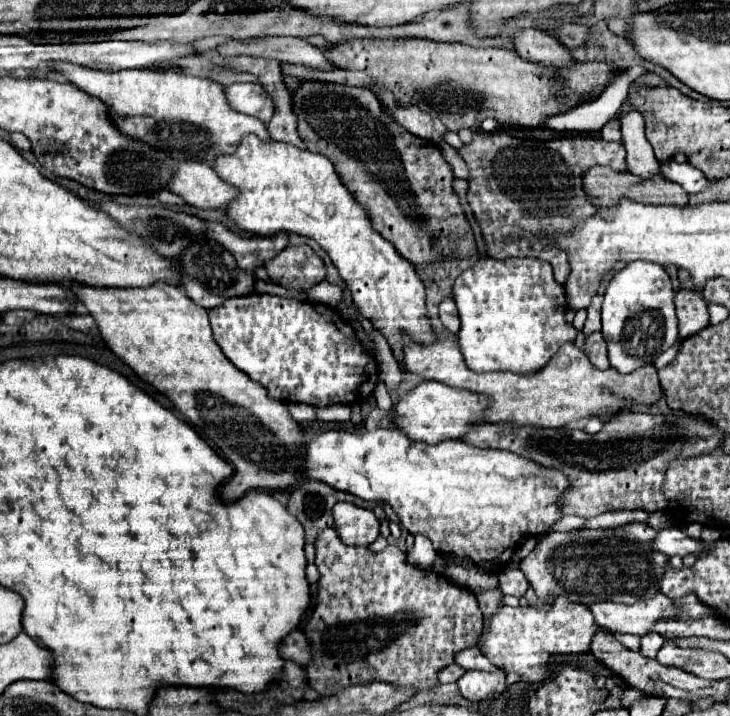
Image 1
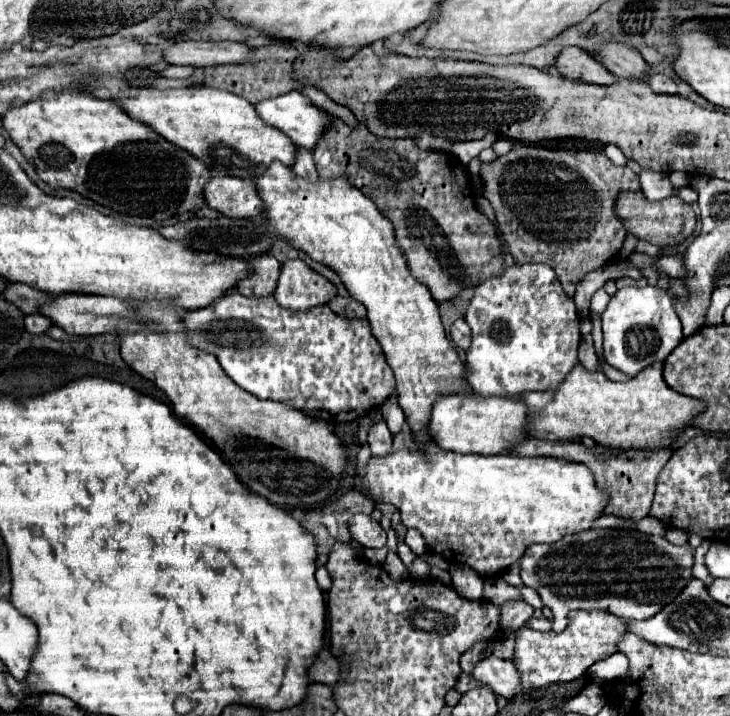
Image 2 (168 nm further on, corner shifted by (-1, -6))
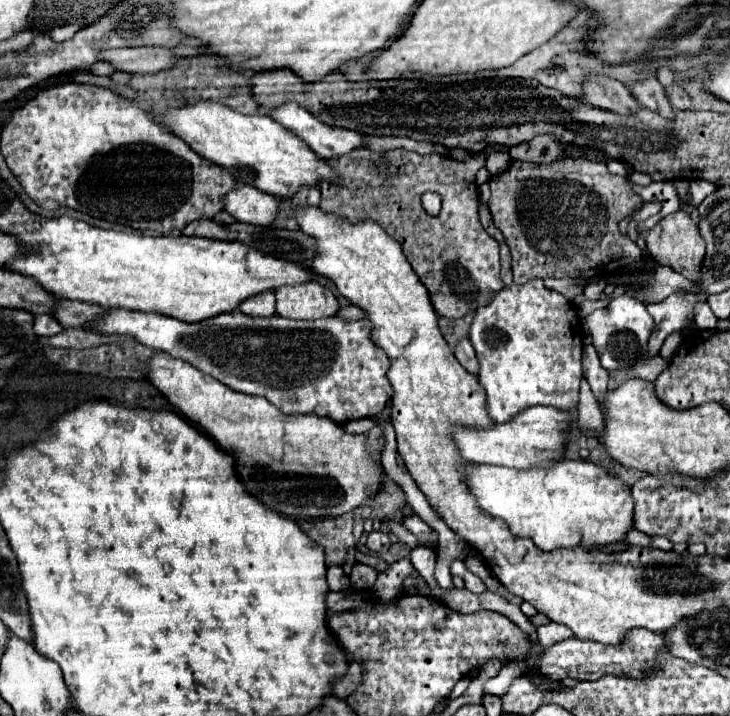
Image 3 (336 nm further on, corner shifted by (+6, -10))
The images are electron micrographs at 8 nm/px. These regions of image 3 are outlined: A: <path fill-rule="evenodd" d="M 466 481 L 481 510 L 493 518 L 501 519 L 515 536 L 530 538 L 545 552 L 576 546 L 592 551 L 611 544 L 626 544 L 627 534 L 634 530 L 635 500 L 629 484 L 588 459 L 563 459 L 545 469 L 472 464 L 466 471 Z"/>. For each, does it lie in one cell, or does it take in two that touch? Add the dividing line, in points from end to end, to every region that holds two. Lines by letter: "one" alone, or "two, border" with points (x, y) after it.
A: one

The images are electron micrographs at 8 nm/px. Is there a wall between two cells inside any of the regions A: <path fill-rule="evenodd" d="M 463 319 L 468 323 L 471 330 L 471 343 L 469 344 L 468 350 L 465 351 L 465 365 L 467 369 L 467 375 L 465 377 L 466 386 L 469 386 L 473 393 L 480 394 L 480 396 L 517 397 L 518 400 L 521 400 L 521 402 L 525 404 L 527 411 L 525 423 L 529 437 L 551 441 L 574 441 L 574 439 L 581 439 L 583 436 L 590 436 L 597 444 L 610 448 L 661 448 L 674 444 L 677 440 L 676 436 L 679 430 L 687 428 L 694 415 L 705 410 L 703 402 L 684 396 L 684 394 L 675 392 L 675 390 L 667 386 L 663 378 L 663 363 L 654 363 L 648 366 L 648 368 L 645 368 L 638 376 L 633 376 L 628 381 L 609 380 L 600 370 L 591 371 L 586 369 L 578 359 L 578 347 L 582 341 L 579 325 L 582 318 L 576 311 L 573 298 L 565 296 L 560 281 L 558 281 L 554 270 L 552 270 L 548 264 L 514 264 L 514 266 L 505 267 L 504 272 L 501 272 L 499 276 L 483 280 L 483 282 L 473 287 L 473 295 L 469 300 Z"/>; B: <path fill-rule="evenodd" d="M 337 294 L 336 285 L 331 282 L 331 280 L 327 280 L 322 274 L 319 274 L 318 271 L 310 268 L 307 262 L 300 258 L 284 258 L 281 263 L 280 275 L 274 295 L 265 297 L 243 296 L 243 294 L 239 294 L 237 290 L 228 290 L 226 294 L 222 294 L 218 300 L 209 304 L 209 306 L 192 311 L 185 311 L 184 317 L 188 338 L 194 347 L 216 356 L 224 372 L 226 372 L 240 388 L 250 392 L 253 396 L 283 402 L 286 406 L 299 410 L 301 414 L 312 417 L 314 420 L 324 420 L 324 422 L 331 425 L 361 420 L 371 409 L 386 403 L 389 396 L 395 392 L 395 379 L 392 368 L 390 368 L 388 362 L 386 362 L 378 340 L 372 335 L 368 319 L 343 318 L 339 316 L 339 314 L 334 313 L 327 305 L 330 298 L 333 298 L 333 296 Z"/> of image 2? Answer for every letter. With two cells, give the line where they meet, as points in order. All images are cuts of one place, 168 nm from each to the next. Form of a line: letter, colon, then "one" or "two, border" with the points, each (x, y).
A: two, border (578, 360), (555, 387), (549, 387), (544, 390), (523, 391), (516, 396)
B: two, border (273, 295), (283, 307), (291, 309), (307, 309), (314, 305), (326, 305)

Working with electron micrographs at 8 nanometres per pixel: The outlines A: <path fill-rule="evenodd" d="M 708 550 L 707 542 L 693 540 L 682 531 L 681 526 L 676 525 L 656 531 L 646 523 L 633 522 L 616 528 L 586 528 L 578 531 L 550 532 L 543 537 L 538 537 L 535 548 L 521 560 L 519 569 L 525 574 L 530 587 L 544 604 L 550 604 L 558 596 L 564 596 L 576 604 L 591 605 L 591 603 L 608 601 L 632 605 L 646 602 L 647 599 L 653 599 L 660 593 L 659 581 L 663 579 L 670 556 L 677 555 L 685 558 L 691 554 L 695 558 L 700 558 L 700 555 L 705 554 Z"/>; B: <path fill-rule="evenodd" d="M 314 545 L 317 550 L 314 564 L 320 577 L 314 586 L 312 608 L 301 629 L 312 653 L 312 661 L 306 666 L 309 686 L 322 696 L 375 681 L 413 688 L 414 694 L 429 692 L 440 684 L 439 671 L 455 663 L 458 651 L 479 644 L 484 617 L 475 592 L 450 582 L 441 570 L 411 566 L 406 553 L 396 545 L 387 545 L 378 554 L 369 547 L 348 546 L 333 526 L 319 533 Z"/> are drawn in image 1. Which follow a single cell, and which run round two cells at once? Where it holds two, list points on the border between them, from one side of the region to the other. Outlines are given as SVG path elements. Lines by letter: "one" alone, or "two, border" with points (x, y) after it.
A: two, border (656, 531), (655, 537), (651, 541), (651, 546), (669, 557)
B: one

